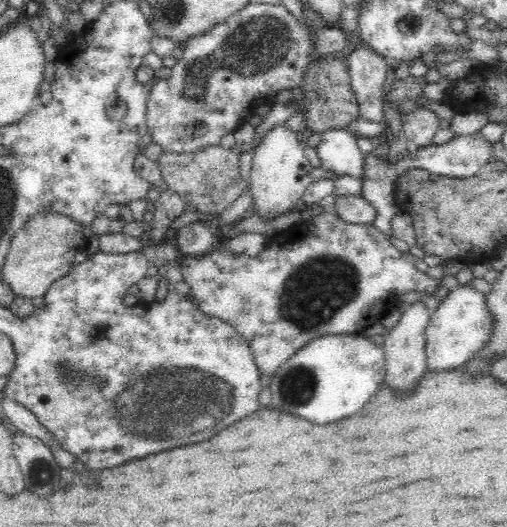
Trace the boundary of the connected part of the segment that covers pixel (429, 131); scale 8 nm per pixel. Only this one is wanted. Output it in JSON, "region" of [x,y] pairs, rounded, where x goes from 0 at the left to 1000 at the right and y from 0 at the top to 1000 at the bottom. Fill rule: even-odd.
{"region":[[[821,205],[803,216],[791,214],[797,260],[811,279],[836,279],[852,271],[858,252],[868,245],[864,220],[842,205]]]}

